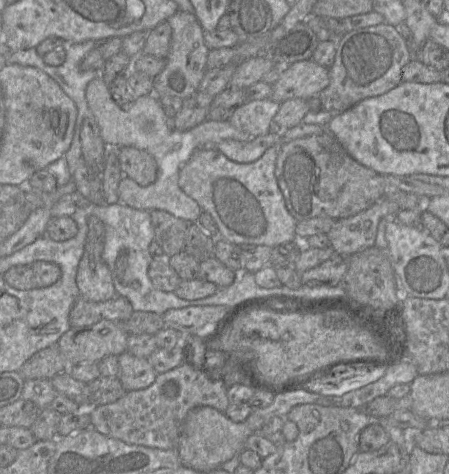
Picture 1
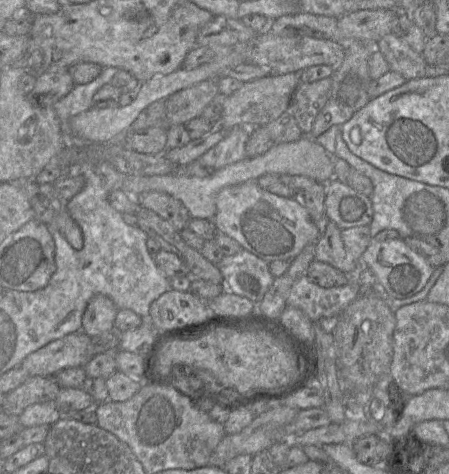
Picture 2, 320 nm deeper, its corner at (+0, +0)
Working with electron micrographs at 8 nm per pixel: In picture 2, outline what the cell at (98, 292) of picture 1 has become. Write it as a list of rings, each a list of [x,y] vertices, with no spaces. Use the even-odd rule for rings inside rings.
[[[103,295],[94,296],[83,314],[82,331],[91,339],[113,331],[117,312],[111,299]]]

